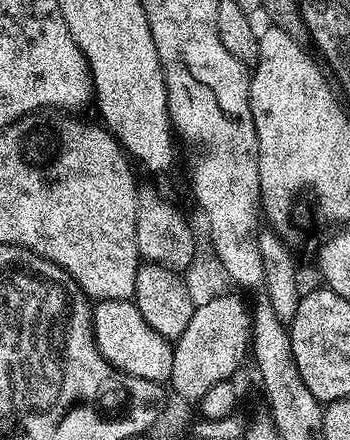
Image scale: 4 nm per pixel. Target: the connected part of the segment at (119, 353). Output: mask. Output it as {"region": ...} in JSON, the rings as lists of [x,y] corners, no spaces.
{"region":[[[99,299],[93,304],[94,312],[94,340],[100,353],[116,369],[128,373],[132,377],[144,377],[144,381],[165,384],[172,373],[172,357],[174,356],[174,343],[164,338],[144,317],[133,301],[128,299]]]}

